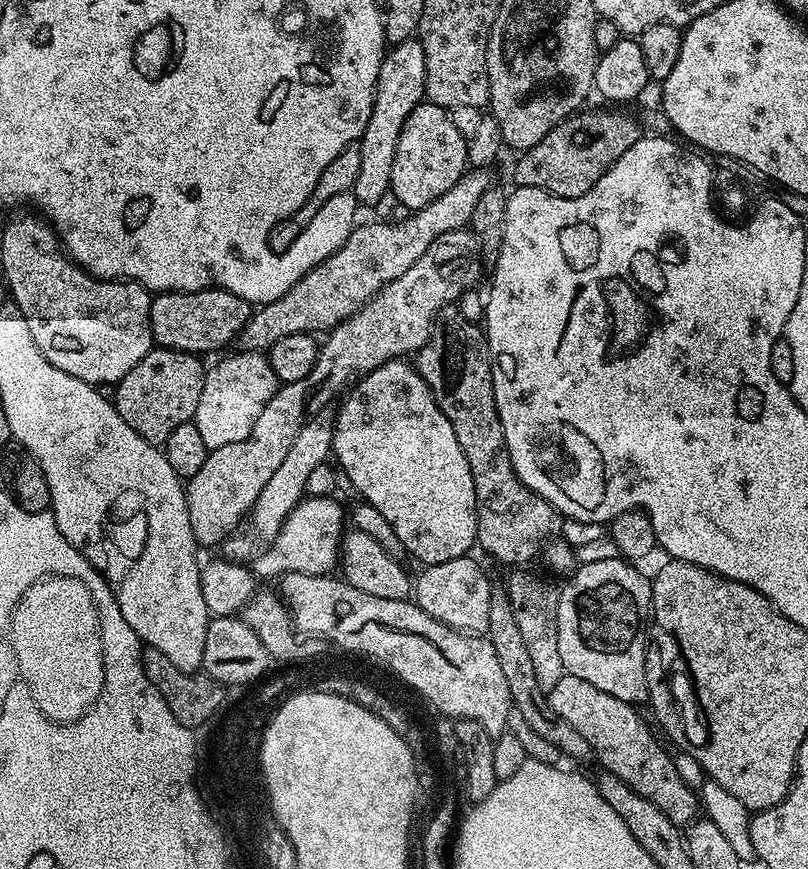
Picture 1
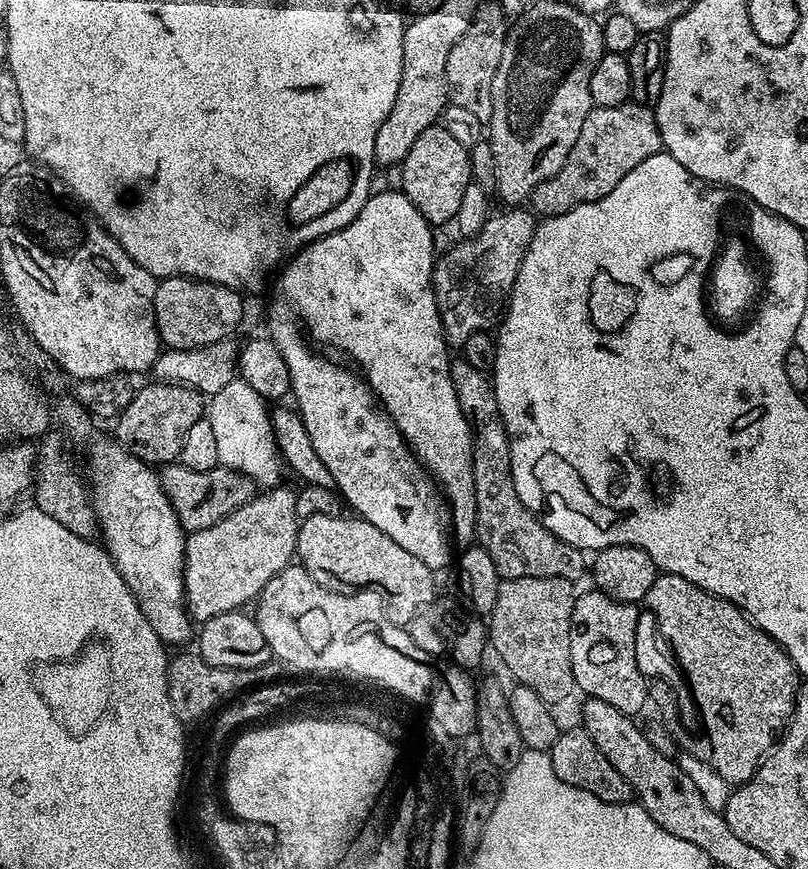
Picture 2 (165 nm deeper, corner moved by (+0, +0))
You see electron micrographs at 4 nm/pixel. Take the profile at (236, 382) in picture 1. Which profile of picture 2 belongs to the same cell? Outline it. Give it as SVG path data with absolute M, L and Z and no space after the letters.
M236 379L230 386L218 390L206 404L206 419L214 430L214 439L220 464L241 475L248 476L265 489L275 488L281 483L280 475L286 465L276 446L272 432L269 405L245 380Z

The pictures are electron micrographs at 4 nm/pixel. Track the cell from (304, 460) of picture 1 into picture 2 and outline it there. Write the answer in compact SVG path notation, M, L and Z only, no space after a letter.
M277 486L253 495L226 518L206 530L187 533L184 542L184 603L193 621L203 622L223 612L243 609L259 597L261 590L282 569L289 567L296 556L296 539L300 520L296 515L296 492Z

